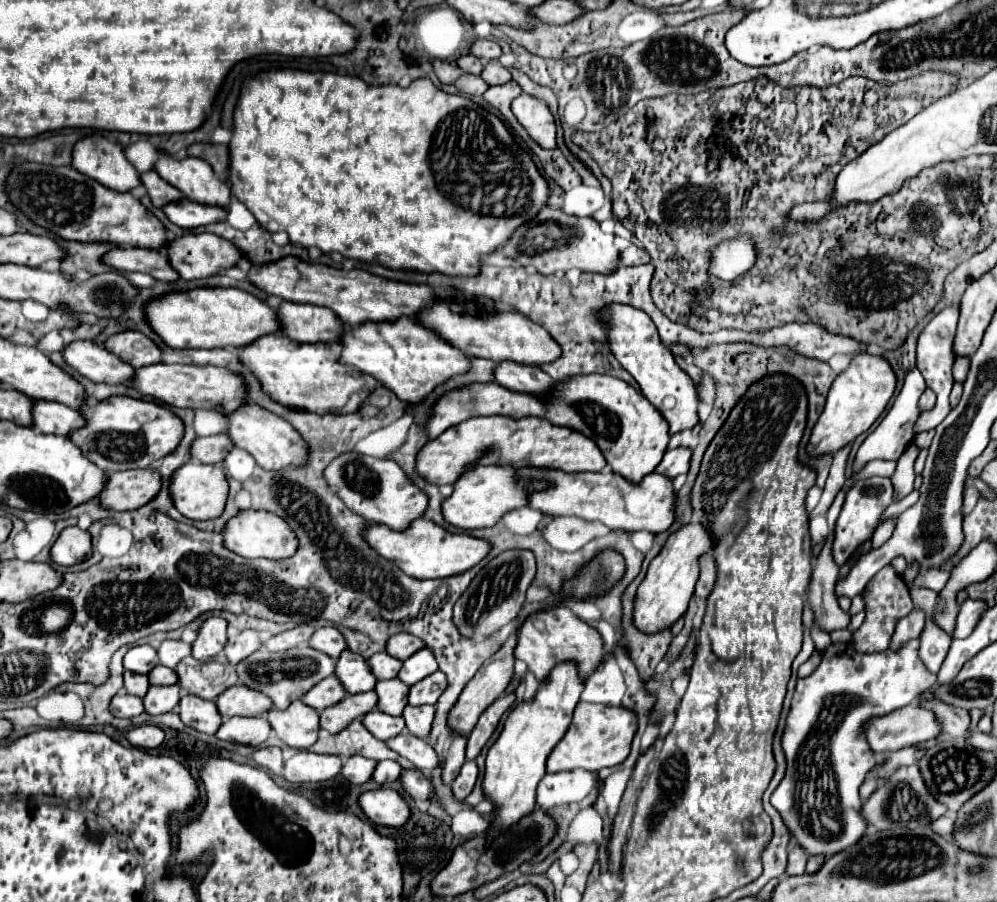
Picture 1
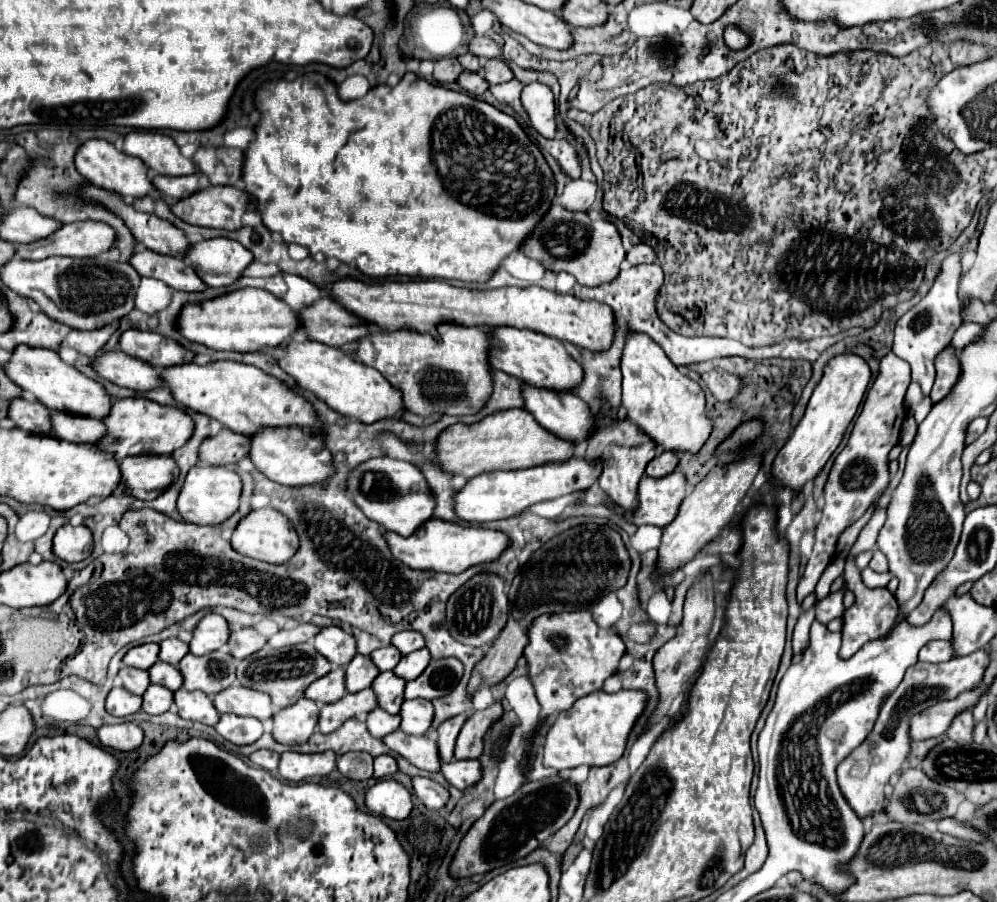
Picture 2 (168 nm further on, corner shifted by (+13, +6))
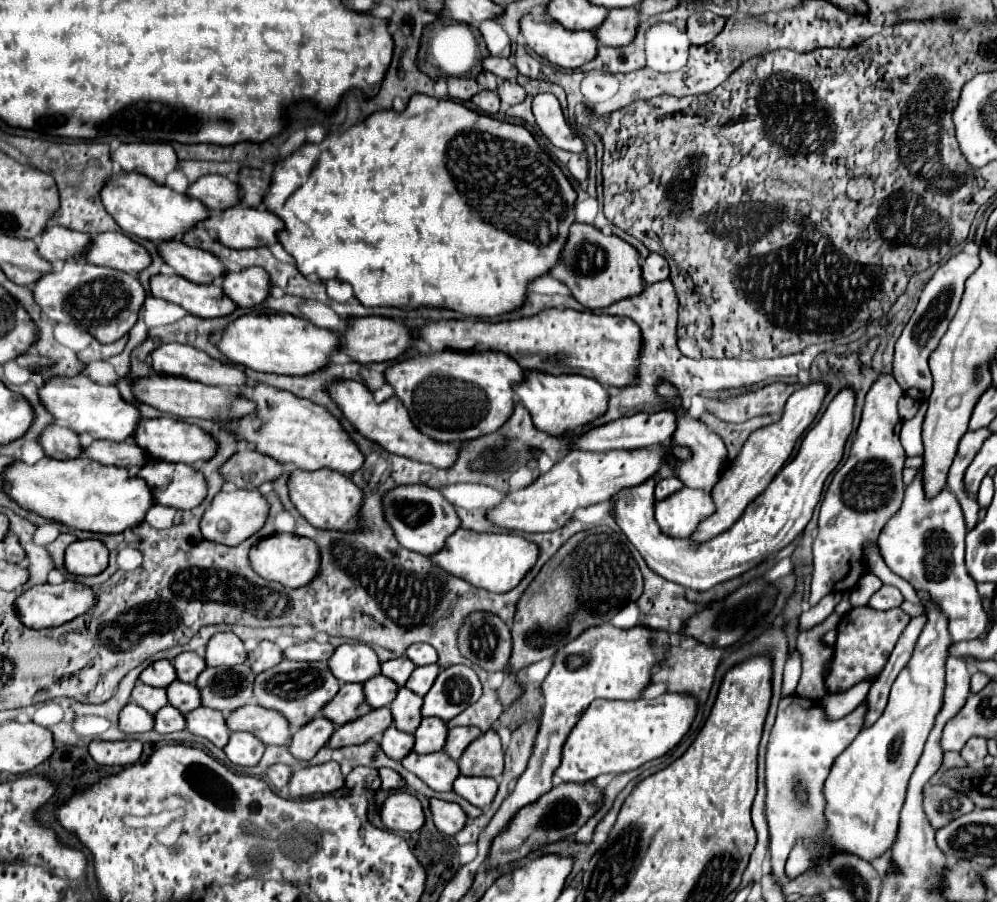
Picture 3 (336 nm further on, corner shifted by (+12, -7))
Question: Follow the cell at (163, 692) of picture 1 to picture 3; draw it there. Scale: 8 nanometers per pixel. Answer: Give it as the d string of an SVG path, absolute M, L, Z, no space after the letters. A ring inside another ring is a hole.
M167 705L167 709L161 709L155 713L155 731L157 733L173 733L173 731L183 731L185 729L185 715L177 711L175 707Z

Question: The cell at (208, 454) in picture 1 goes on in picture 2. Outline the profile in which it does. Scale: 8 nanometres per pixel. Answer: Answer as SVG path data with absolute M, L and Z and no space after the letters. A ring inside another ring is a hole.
M222 428L218 434L208 436L202 440L198 448L200 464L204 466L224 466L234 464L240 458L248 456L248 436L230 432L228 428Z

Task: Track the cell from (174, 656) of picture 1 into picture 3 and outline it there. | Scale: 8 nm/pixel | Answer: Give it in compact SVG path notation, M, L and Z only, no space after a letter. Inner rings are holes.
M181 653L173 659L173 665L179 673L179 679L185 683L195 683L201 671L205 669L205 657L197 653Z

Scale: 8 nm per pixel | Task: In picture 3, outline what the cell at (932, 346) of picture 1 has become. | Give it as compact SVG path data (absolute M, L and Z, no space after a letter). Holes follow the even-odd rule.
M957 253L953 255L947 263L943 263L935 275L927 281L927 285L923 287L921 295L919 295L919 303L915 313L911 315L909 323L905 325L897 345L895 345L895 361L893 361L893 377L895 381L901 385L901 389L905 391L905 395L909 397L929 397L931 395L931 371L927 365L927 359L931 355L931 351L939 345L941 337L947 331L949 321L953 319L963 289L965 289L965 281L969 279L971 273L977 271L977 267L981 265L979 255L967 255L967 253Z

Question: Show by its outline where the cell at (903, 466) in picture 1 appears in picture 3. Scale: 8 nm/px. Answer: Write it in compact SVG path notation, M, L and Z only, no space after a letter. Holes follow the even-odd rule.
M871 607L851 609L843 617L843 623L839 625L837 641L833 647L833 665L825 675L827 693L847 691L865 679L875 681L883 671L883 665L887 663L887 657L891 655L891 649L895 647L909 619L911 617L903 609L889 609L889 611L875 611Z

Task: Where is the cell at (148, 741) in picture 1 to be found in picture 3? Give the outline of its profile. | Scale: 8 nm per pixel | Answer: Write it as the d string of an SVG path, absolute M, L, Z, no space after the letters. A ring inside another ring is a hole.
M91 741L89 743L89 755L99 765L133 765L141 757L141 741Z

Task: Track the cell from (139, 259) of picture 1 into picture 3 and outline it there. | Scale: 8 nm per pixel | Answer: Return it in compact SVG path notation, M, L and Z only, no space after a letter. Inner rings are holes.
M179 275L153 277L151 293L153 297L181 305L187 313L203 319L225 317L237 309L237 305L217 285L195 285Z

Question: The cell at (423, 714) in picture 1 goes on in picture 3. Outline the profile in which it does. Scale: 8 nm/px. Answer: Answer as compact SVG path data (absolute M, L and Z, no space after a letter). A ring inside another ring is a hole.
M423 717L419 729L415 731L415 753L435 753L445 747L447 723L437 717Z

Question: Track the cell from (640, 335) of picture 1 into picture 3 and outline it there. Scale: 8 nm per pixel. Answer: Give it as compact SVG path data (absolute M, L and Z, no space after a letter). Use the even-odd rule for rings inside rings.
M659 383L657 385L657 393L673 403L673 409L679 413L679 425L677 425L677 431L675 431L675 437L673 437L673 443L677 445L687 445L691 449L691 453L695 453L695 457L691 457L691 461L687 461L687 465L683 465L683 469L679 473L675 473L685 487L695 487L695 489L703 489L707 493L711 493L711 489L719 483L721 479L721 471L723 471L723 465L725 465L725 459L727 459L727 447L725 443L711 431L707 431L705 423L703 421L697 421L693 419L687 411L683 411L679 405L681 405L681 399L679 395L675 393L675 387L673 385L667 385L667 383Z

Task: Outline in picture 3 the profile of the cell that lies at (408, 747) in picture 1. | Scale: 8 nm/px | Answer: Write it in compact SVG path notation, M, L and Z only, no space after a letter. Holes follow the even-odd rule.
M443 751L429 755L409 753L401 763L421 781L425 781L433 791L451 791L453 781L459 777L457 763Z

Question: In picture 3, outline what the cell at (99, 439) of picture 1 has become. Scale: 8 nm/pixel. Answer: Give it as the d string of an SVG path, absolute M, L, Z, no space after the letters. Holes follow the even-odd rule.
M173 417L139 421L133 439L151 459L161 459L161 461L171 461L171 463L183 461L187 465L193 465L195 461L213 459L217 453L217 447L219 447L219 443L207 431L203 431L199 425L191 425L187 421L173 419Z

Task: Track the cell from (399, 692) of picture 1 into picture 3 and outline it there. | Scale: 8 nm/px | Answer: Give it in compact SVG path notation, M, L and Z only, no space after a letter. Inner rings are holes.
M401 687L399 697L395 697L395 701L391 703L393 725L405 733L415 733L415 729L423 719L421 707L423 707L423 697L417 697L407 687Z

